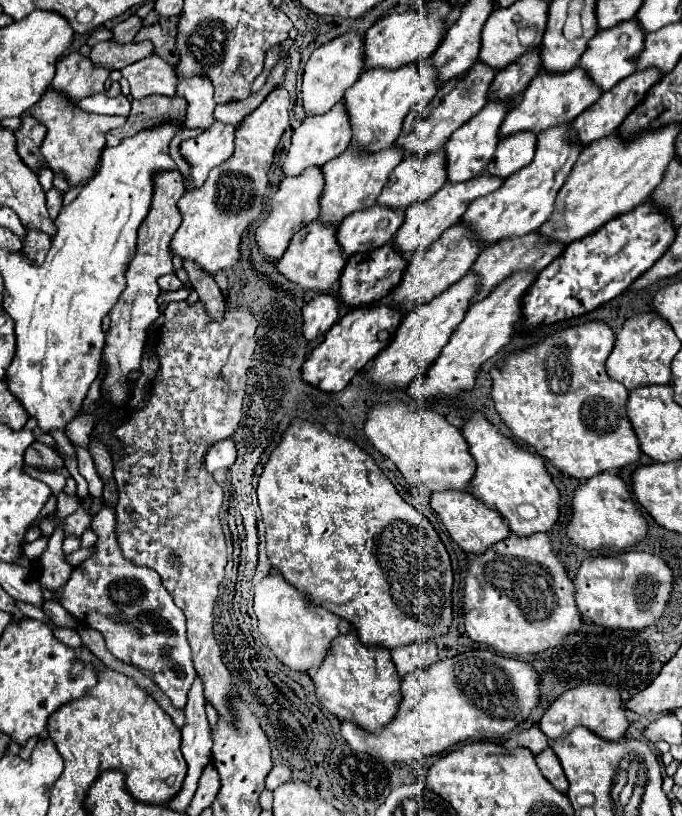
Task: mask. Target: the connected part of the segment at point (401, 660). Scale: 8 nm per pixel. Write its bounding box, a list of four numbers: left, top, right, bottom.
[392,640,438,676]

